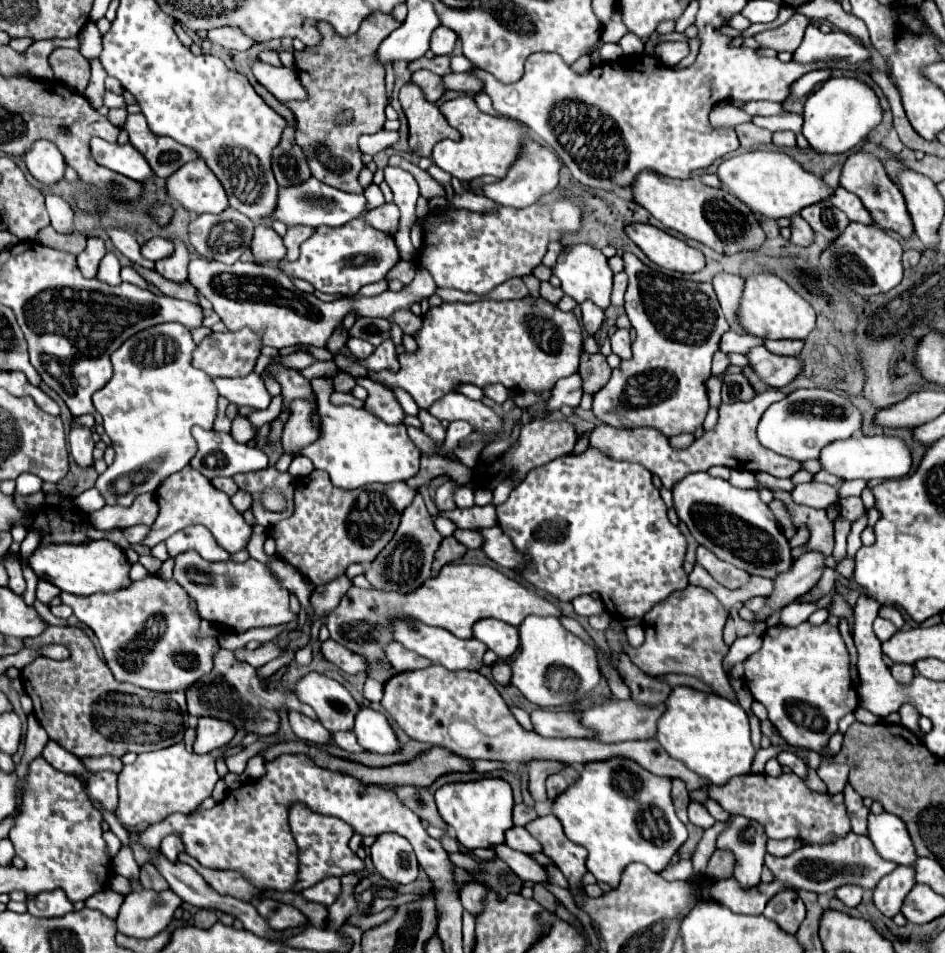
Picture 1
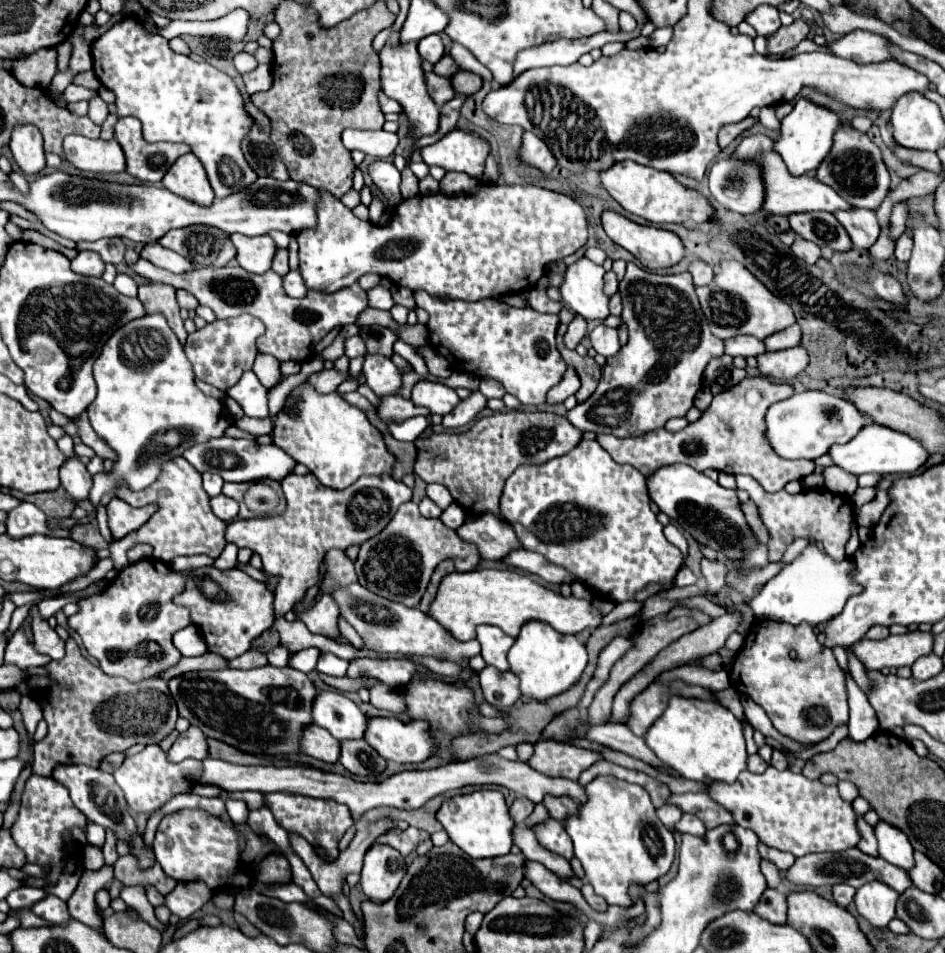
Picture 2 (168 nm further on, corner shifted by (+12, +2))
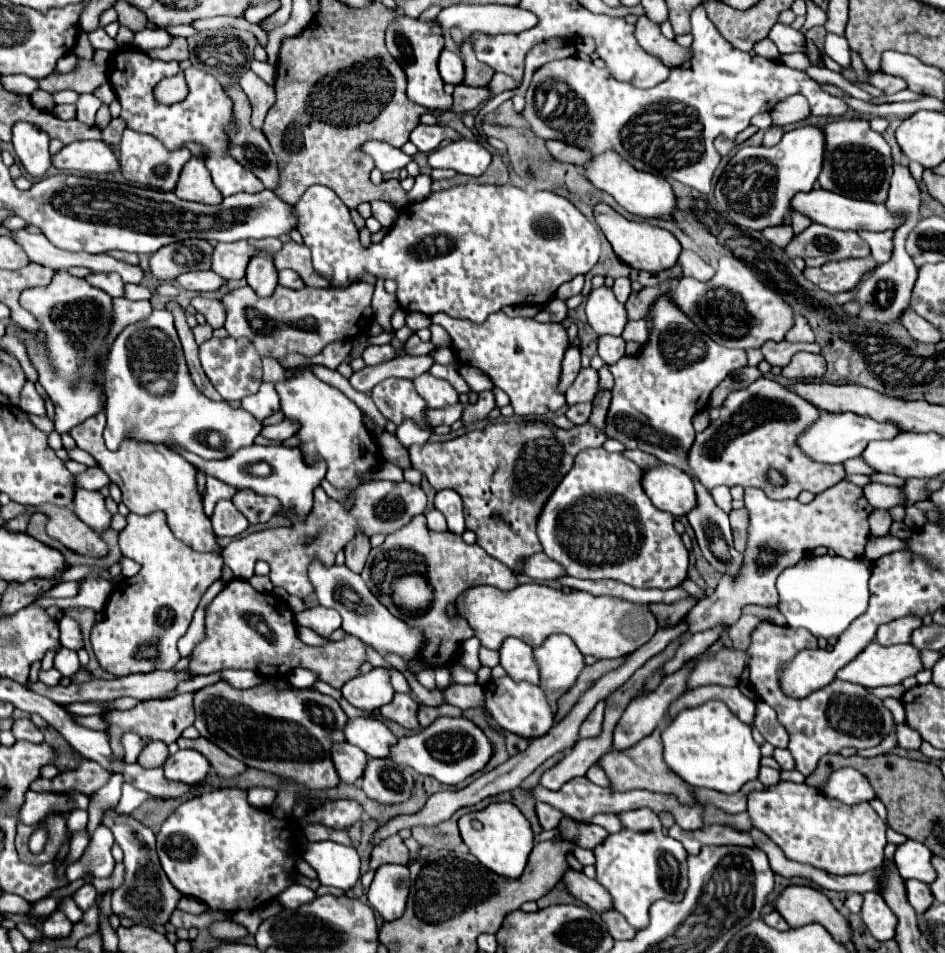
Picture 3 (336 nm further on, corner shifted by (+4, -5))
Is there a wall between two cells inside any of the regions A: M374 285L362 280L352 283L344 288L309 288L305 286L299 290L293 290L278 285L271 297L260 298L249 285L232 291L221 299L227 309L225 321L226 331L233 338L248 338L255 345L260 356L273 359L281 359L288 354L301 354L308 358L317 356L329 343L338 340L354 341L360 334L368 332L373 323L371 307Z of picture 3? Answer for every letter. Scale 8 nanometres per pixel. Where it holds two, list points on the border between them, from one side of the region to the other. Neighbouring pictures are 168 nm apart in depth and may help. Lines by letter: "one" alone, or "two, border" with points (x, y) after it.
A: one

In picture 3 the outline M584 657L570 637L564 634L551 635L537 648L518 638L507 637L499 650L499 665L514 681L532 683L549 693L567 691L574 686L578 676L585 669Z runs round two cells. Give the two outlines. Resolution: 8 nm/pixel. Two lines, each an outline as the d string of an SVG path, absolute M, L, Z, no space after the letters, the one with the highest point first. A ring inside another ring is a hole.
M564 634L548 637L543 645L534 648L534 656L540 668L539 686L546 693L570 690L585 669L585 656Z
M507 637L499 650L499 665L514 681L537 685L541 683L540 668L534 656L534 648L525 641Z

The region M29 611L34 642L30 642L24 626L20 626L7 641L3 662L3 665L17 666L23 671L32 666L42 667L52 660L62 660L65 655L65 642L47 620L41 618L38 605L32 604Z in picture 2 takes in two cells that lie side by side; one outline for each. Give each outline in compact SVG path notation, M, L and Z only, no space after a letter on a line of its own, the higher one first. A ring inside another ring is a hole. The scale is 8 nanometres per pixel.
M38 605L30 606L28 616L32 618L31 629L34 638L34 646L38 652L52 658L52 660L62 660L65 655L65 642L60 636L48 625L47 620L41 618Z
M23 625L13 633L7 641L3 665L17 666L24 671L32 666L42 667L52 661L52 658L36 650L34 642L30 642L26 636Z

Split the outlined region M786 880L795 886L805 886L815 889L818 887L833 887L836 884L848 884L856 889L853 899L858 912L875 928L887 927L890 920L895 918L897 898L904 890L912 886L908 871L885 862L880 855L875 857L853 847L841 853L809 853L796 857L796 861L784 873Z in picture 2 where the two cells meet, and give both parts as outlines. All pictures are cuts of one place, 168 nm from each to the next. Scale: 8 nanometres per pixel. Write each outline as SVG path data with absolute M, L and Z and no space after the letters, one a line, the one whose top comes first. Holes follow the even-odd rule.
M857 847L844 850L841 853L809 853L805 856L796 857L796 861L792 866L789 866L784 875L786 880L795 886L811 886L813 889L820 886L833 887L840 883L848 884L848 886L857 889L867 882L879 881L884 882L885 885L890 886L900 895L912 886L908 871L893 866L890 862L885 862L880 855L872 857Z
M867 882L857 888L853 899L858 912L875 928L887 927L895 918L895 906L899 894L884 882Z

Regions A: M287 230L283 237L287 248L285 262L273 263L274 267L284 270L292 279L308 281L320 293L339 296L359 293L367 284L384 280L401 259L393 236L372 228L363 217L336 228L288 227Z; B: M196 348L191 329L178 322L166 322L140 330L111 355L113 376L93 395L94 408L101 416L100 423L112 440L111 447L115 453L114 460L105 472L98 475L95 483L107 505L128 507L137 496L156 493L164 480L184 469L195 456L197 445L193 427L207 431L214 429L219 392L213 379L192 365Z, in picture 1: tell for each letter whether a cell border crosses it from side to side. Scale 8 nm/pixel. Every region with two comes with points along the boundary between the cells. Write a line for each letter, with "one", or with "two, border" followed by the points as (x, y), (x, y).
A: two, border (315, 229), (299, 246), (297, 258), (285, 262)
B: one

